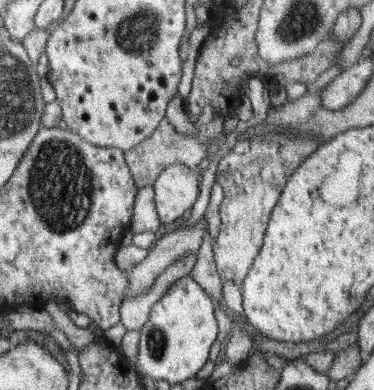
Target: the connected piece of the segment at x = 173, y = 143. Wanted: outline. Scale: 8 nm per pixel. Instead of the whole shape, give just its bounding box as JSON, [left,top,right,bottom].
[124,112,225,188]

